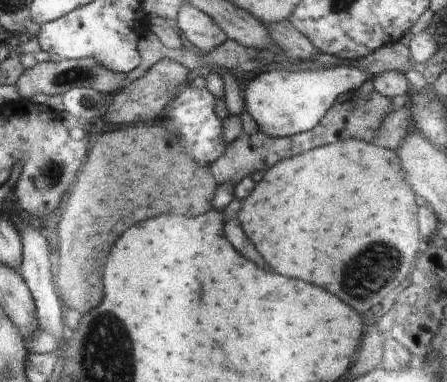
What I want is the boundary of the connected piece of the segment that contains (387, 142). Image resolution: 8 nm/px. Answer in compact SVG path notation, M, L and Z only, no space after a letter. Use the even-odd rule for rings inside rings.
M408 106L390 112L385 116L382 126L372 142L378 146L393 150L398 147L405 135L409 132L409 128L414 128L412 120L410 120L410 112Z

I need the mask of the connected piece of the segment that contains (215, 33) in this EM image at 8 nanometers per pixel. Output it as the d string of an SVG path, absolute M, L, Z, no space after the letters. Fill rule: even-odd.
M188 3L182 6L176 21L186 38L202 52L220 46L227 39L225 32L205 12Z

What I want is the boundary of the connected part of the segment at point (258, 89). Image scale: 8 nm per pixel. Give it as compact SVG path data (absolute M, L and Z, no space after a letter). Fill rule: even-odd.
M340 65L317 70L268 70L251 80L246 89L245 108L259 131L272 137L291 137L312 130L340 94L353 94L369 78L369 73L356 67Z

